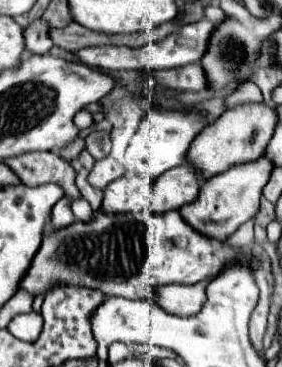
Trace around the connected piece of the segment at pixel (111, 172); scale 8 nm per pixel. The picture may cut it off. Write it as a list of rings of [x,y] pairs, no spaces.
[[[106,156],[106,158],[102,158],[102,160],[96,160],[96,164],[94,164],[88,180],[90,180],[90,184],[96,186],[96,188],[104,188],[104,186],[108,186],[112,180],[120,178],[122,174],[124,174],[124,168],[120,166],[120,162],[116,162],[112,156]]]

